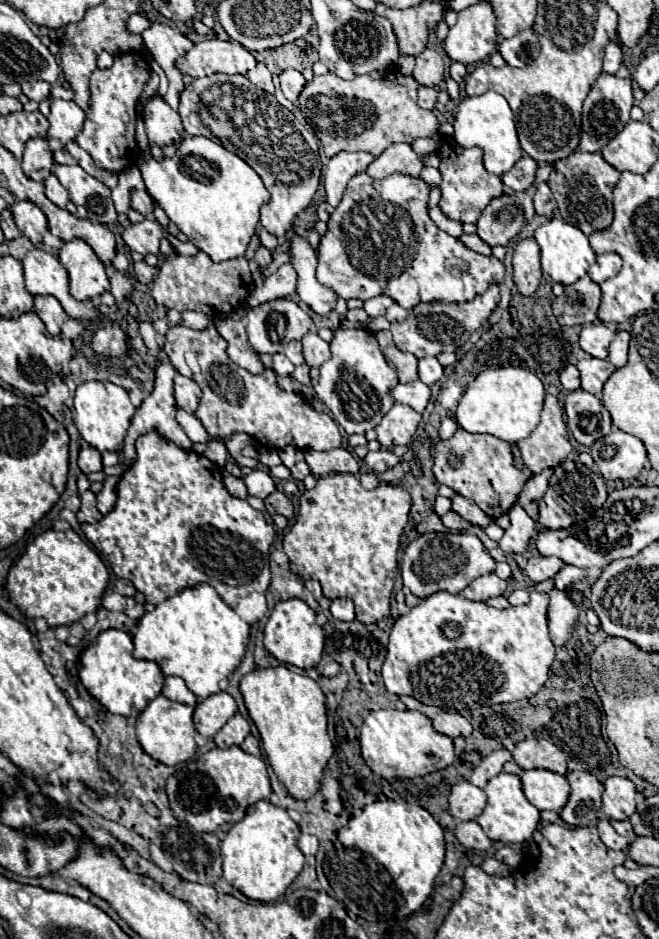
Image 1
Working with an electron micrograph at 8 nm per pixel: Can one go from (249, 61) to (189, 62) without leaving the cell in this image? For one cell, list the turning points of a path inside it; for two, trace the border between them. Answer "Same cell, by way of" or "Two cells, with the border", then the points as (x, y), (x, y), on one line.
Same cell, by way of (238, 53)

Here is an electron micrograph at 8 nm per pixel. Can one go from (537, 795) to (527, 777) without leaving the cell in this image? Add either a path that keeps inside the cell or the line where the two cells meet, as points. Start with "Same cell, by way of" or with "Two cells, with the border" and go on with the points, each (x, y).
Same cell, by way of (528, 788)

